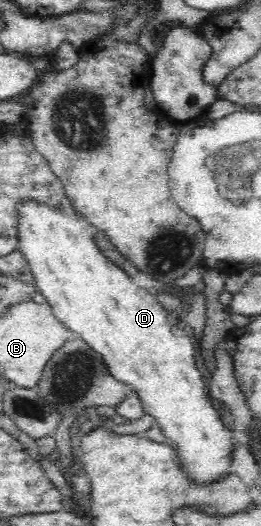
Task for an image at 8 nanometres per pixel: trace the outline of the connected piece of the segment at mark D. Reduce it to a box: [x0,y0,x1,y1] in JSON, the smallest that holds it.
[16,198,237,482]

